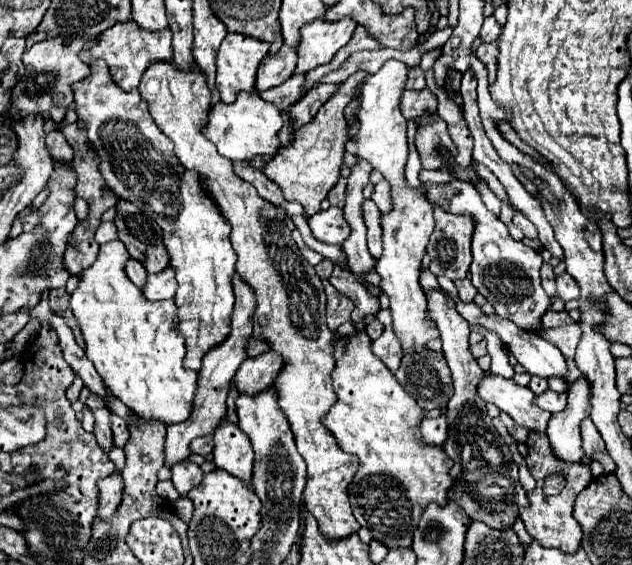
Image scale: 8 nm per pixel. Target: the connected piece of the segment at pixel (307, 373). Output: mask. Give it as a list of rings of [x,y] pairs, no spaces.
[[[152,64],[138,90],[148,102],[154,122],[174,140],[174,152],[180,164],[200,172],[204,188],[232,226],[230,242],[238,256],[236,272],[254,288],[258,298],[254,338],[268,342],[274,352],[284,356],[284,368],[274,386],[278,388],[280,408],[292,426],[298,452],[308,466],[304,504],[316,518],[320,534],[328,540],[344,540],[360,530],[348,502],[348,484],[358,470],[358,460],[342,452],[332,432],[322,424],[322,418],[336,402],[336,394],[330,378],[334,368],[334,336],[326,326],[326,294],[320,276],[300,254],[288,224],[276,218],[276,206],[260,198],[252,184],[238,178],[232,170],[232,162],[224,160],[202,134],[202,128],[208,124],[210,88],[200,68],[194,64],[192,70],[180,72],[180,68],[170,64]]]

